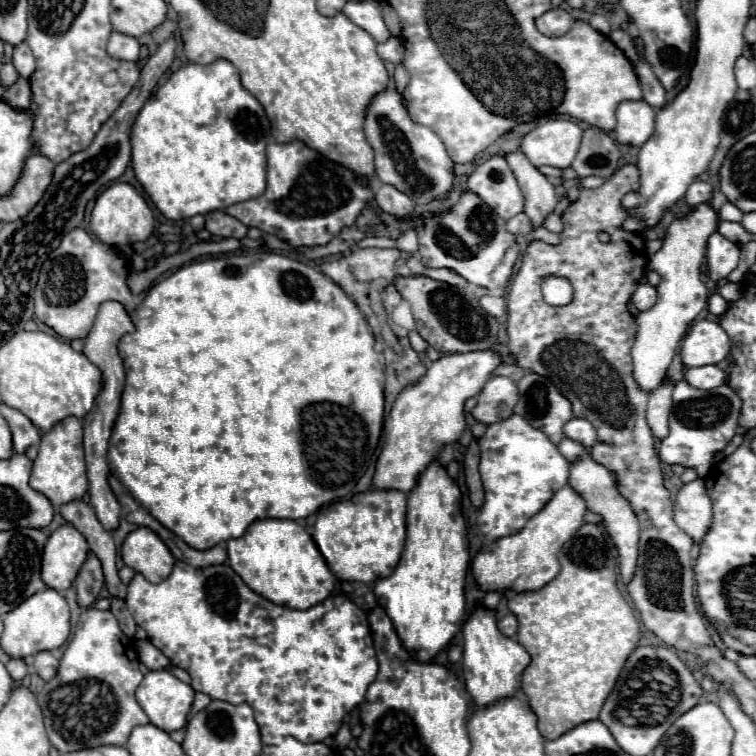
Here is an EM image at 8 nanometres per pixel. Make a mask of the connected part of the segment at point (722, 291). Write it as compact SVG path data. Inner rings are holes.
M723 283L723 285L717 287L717 293L719 293L725 301L733 303L733 301L741 299L741 285L739 285L739 283Z

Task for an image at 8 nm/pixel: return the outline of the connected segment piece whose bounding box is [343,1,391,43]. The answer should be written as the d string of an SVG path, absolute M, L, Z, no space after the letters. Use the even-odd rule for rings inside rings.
M349 1L343 7L343 13L361 29L365 29L377 43L385 43L391 33L383 21L381 9L373 1Z

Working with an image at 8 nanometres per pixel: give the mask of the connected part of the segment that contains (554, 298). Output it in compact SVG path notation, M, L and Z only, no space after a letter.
M547 277L541 285L543 297L549 305L567 305L571 301L571 285L567 279L557 279L557 277Z

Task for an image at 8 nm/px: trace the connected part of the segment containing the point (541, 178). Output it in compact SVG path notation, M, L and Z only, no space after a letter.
M521 151L505 153L505 161L509 163L523 195L525 195L525 213L533 221L533 227L543 225L543 219L555 209L557 195L549 179L521 155Z

